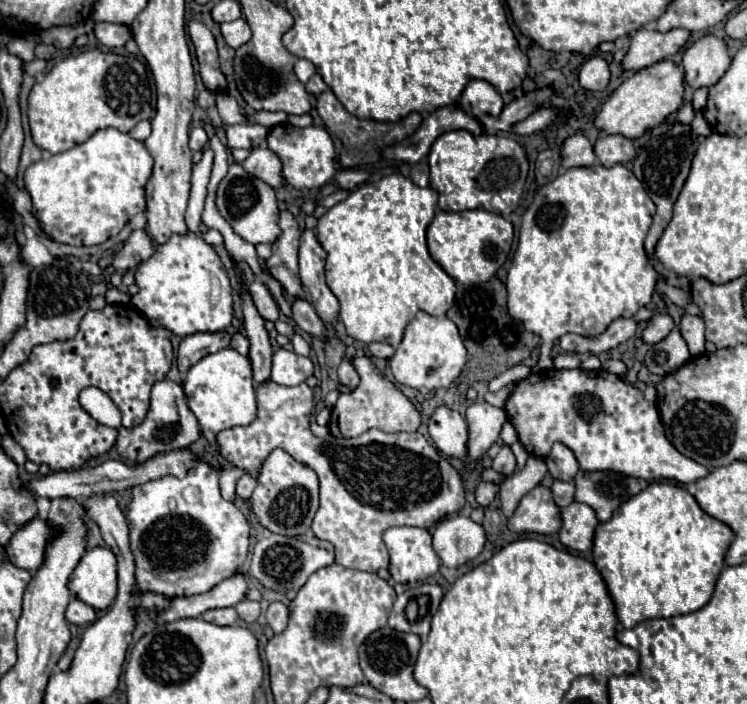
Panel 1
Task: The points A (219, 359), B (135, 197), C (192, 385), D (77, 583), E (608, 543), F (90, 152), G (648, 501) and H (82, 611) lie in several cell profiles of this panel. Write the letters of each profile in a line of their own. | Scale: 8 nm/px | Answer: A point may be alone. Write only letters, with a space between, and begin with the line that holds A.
A C
B F
D
E G
H

